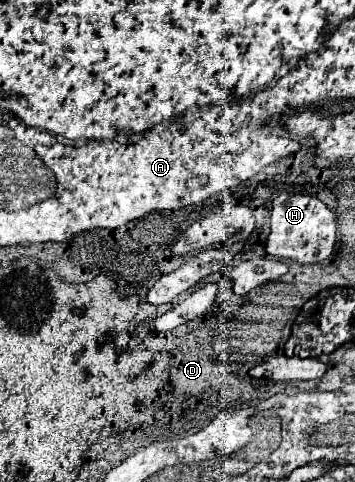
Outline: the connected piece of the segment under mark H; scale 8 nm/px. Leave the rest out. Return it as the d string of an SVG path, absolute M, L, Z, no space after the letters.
M283 192L273 200L271 234L265 242L265 252L277 260L295 260L299 264L315 264L329 258L335 250L337 226L335 214L315 196Z

